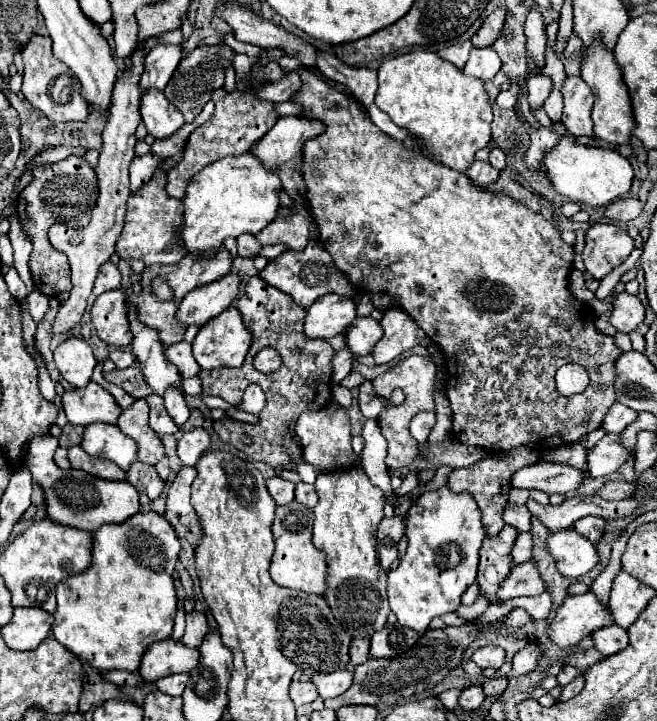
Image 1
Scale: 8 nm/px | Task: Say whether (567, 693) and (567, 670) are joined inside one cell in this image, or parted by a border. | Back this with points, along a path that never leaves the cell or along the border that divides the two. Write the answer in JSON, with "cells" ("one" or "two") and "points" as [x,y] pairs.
{"cells":"two","points":[[563,688],[566,685],[568,685],[568,683],[575,681],[576,677],[582,673]]}

